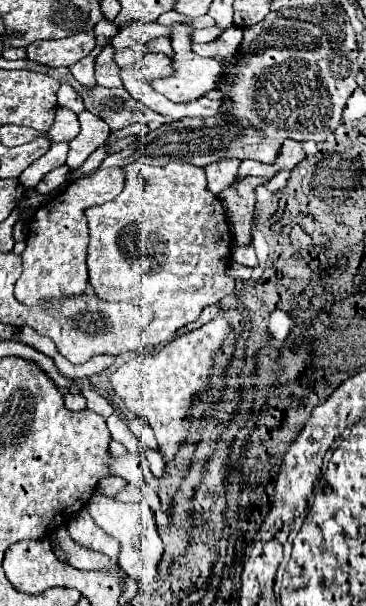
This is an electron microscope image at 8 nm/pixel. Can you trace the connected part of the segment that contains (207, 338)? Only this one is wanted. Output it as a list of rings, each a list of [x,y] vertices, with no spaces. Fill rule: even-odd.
[[[218,314],[214,320],[206,322],[204,326],[174,338],[158,352],[134,356],[112,374],[110,382],[114,386],[114,392],[134,414],[140,414],[142,418],[148,420],[148,424],[156,434],[158,448],[164,460],[172,460],[176,448],[182,442],[188,442],[188,424],[186,424],[188,408],[192,404],[192,398],[200,390],[208,388],[206,378],[210,376],[214,350],[220,348],[228,332],[230,332],[230,324],[226,322],[226,318]]]

